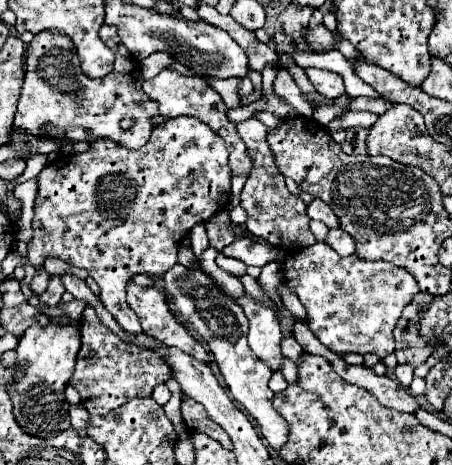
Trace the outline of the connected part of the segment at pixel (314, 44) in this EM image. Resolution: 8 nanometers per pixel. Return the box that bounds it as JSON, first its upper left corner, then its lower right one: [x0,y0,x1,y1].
[304,9,334,53]

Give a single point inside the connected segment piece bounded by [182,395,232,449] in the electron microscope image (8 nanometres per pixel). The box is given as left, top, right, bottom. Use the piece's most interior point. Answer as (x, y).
(194, 415)

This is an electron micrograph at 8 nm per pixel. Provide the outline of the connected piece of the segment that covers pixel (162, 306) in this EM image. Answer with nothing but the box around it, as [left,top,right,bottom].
[126,279,208,363]

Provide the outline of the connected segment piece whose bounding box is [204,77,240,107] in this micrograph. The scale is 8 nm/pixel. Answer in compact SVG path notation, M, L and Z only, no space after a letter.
M204 77L204 79L220 93L220 97L224 99L224 103L228 107L240 107L240 95L237 91L239 78L212 79L212 77Z

